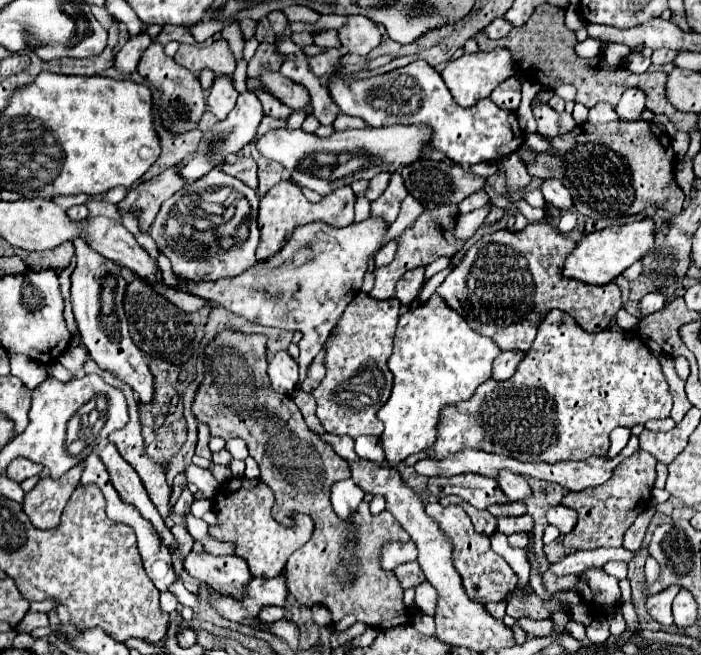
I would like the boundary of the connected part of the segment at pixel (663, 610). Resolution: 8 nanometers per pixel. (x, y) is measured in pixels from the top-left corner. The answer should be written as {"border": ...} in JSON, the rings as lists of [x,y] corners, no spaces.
{"border":[[[668,586],[668,590],[662,590],[660,594],[654,594],[646,600],[648,614],[660,622],[660,624],[672,624],[672,600],[680,592],[680,586]]]}

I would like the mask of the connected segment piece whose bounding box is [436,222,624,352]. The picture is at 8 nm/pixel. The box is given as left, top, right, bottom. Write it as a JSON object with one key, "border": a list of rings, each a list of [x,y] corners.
{"border":[[[532,222],[524,230],[510,232],[510,230],[498,230],[494,234],[484,234],[480,240],[476,240],[470,250],[464,254],[460,264],[448,274],[448,278],[438,286],[438,294],[452,306],[458,314],[466,318],[470,328],[474,328],[478,334],[490,336],[502,350],[528,350],[536,338],[536,330],[540,322],[546,318],[546,314],[552,308],[560,308],[562,312],[568,312],[584,330],[588,332],[600,332],[608,328],[610,320],[616,316],[616,312],[624,306],[622,292],[618,284],[610,282],[604,286],[590,286],[586,282],[566,278],[562,274],[564,262],[568,254],[576,248],[576,242],[564,236],[562,232],[554,230],[546,222]]]}

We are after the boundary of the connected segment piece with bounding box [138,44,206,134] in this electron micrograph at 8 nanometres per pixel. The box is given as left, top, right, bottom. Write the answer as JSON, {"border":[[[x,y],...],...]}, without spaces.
{"border":[[[150,44],[144,54],[142,60],[138,64],[138,72],[140,76],[144,76],[152,86],[156,86],[162,94],[160,98],[160,118],[164,120],[164,124],[168,128],[172,128],[172,132],[184,132],[196,126],[196,122],[200,120],[202,112],[206,110],[206,98],[204,98],[204,90],[200,86],[200,80],[196,78],[196,74],[192,74],[190,70],[184,70],[184,66],[180,66],[174,58],[164,54],[162,44]]]}

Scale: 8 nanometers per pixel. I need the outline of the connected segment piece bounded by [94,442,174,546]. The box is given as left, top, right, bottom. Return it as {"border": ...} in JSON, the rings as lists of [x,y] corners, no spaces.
{"border":[[[108,442],[108,444],[98,446],[94,452],[104,462],[106,470],[110,474],[110,480],[112,480],[114,488],[118,490],[120,498],[124,498],[124,502],[132,502],[140,510],[140,514],[144,518],[148,518],[156,526],[156,530],[160,534],[160,540],[166,546],[174,546],[172,532],[166,528],[166,524],[160,518],[156,506],[152,506],[152,500],[148,500],[148,494],[144,490],[144,484],[140,482],[138,474],[132,470],[132,466],[120,456],[118,448],[112,442]]]}

